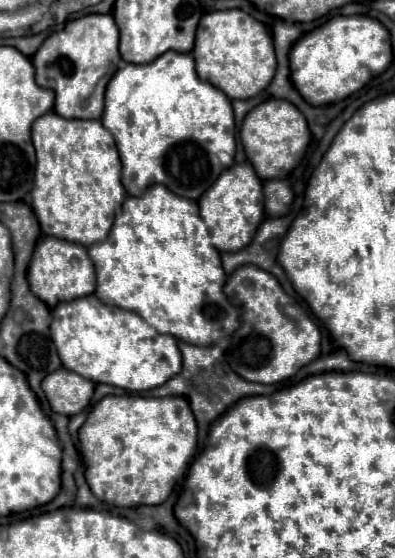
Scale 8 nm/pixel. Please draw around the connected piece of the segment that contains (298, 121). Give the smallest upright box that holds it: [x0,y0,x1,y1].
[239,99,311,181]

